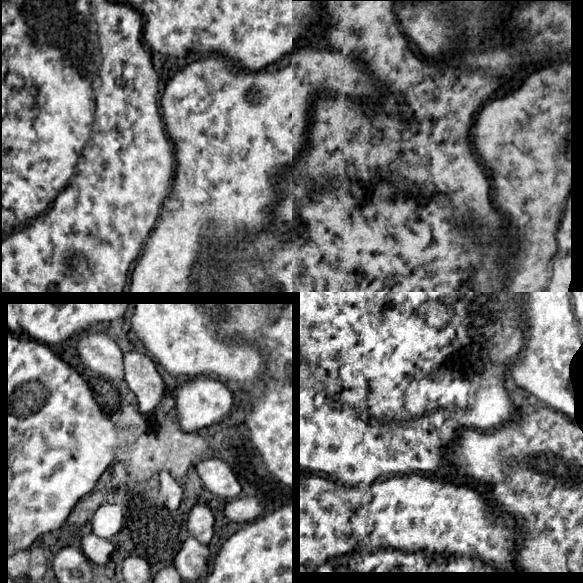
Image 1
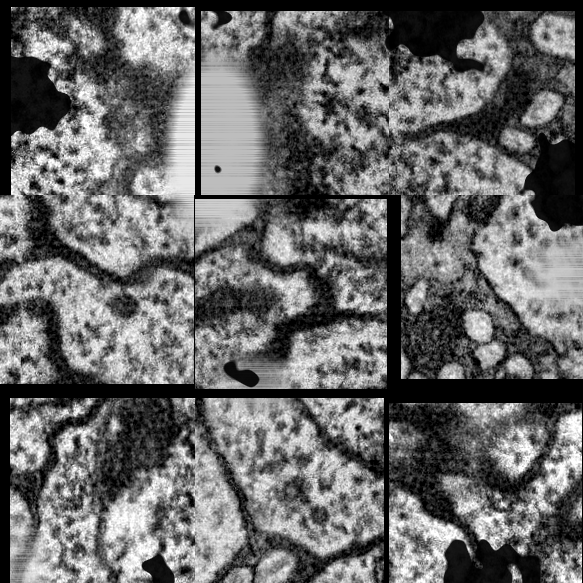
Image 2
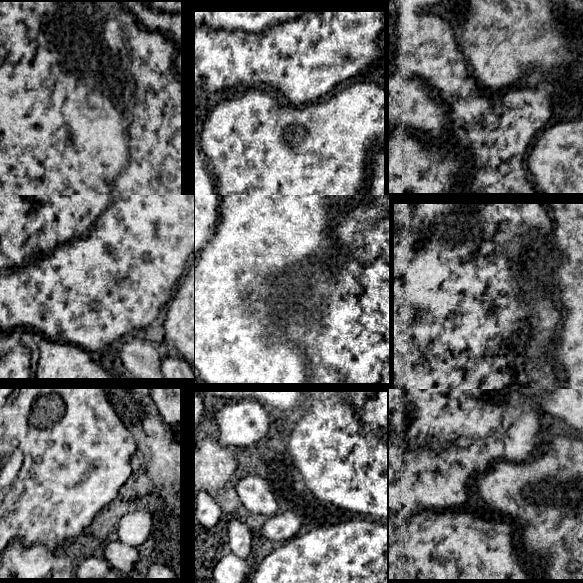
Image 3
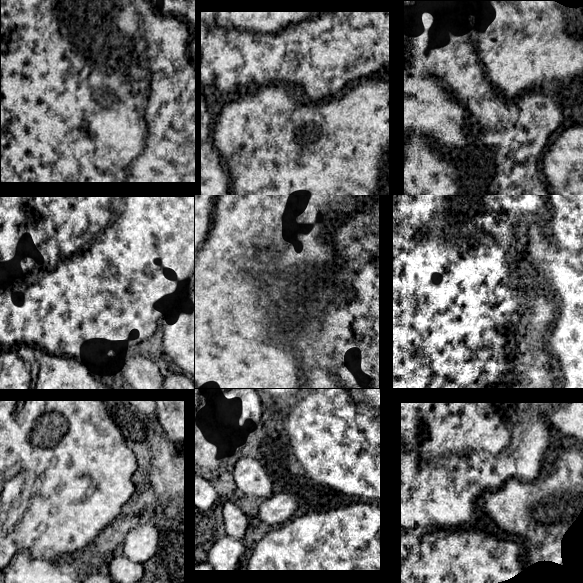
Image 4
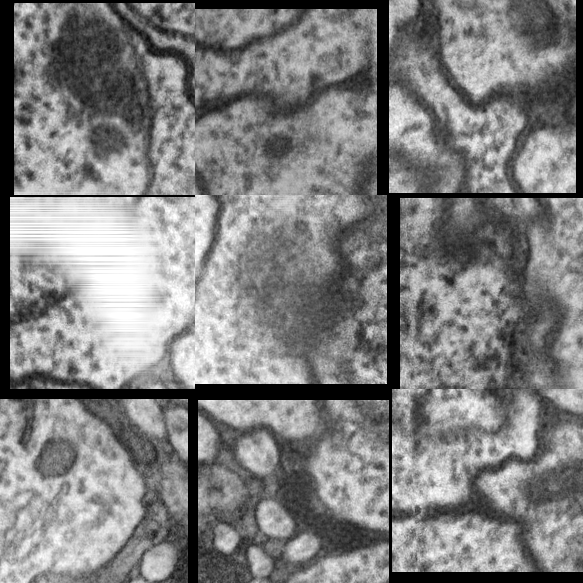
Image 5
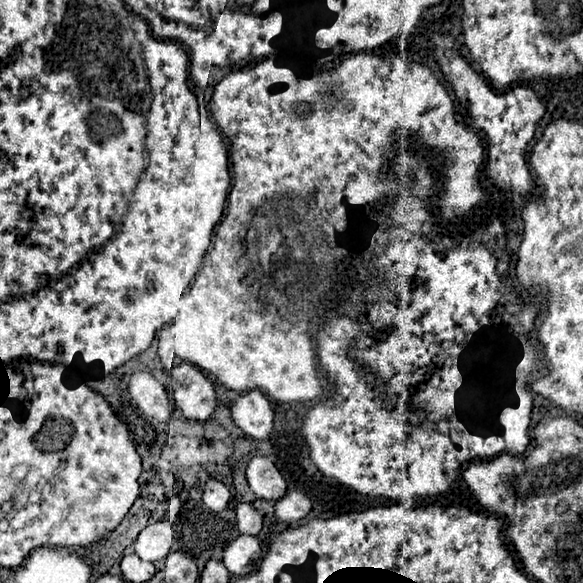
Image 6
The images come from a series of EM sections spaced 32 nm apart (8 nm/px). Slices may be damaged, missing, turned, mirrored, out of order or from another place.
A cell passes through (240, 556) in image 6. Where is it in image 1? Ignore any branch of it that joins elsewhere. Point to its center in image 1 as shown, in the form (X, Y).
(192, 560)

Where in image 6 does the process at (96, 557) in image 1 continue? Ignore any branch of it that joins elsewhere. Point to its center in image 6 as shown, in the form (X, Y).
(136, 571)

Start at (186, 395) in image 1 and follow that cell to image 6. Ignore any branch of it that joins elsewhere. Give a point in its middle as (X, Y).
(253, 413)

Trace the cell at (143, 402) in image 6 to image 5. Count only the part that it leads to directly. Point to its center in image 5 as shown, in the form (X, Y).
(143, 411)

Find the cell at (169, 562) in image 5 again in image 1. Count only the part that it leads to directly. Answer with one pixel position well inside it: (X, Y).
(106, 522)

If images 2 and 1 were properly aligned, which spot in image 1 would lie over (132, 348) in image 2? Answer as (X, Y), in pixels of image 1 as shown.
(246, 138)

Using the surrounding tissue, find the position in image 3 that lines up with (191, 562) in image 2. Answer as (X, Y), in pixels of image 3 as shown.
(33, 170)

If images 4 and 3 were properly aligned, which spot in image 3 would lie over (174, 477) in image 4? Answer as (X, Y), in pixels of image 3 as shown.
(170, 460)

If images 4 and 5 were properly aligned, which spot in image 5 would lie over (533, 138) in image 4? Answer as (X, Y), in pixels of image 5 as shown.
(500, 140)

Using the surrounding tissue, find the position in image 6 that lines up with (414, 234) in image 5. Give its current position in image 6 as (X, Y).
(410, 209)

